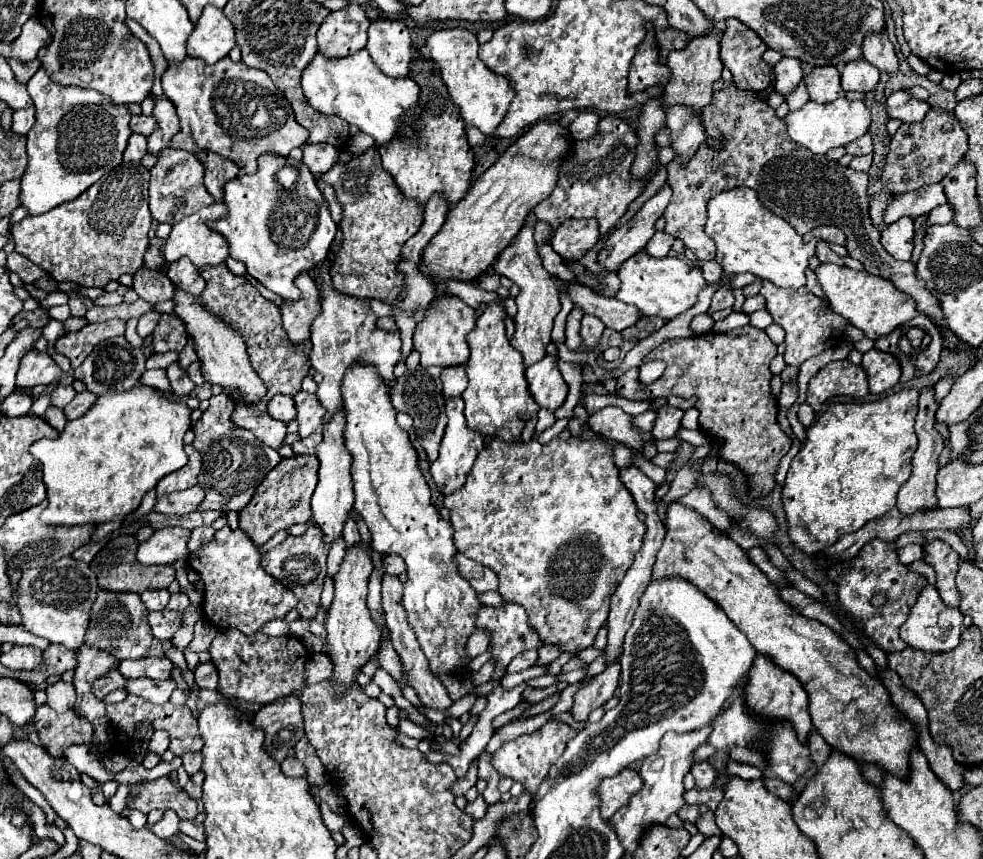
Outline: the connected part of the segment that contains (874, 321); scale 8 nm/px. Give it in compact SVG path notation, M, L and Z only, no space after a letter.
M820 264L814 270L830 308L844 316L852 326L864 330L864 334L872 340L890 334L896 326L912 320L916 316L916 302L910 296L904 296L896 286L892 286L890 280L882 280L880 276L872 276L868 272L858 272L848 266L836 266L836 264Z

